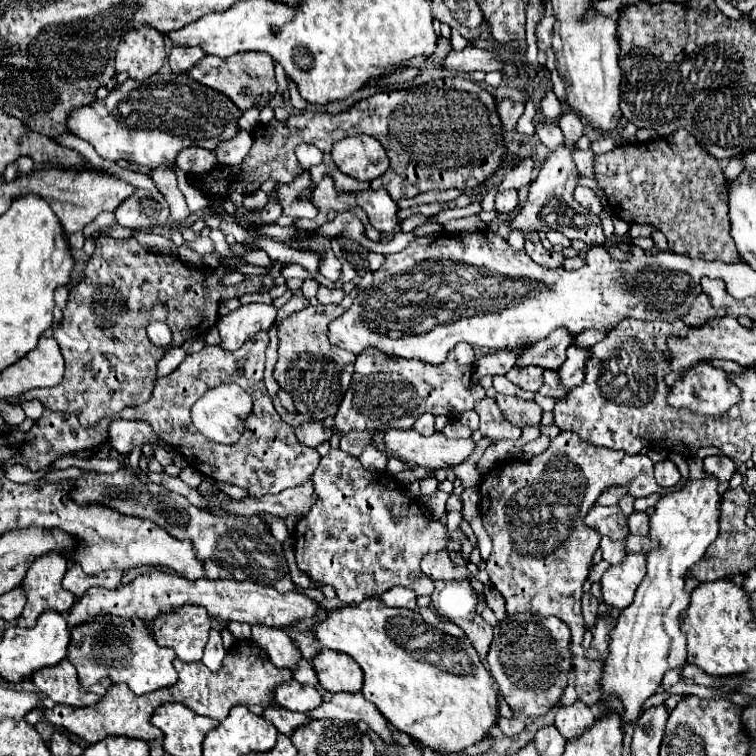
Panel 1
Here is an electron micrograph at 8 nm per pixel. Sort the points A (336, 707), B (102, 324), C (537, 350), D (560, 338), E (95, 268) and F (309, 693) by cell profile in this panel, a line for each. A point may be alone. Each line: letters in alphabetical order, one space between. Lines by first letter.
A
B E
C D
F

